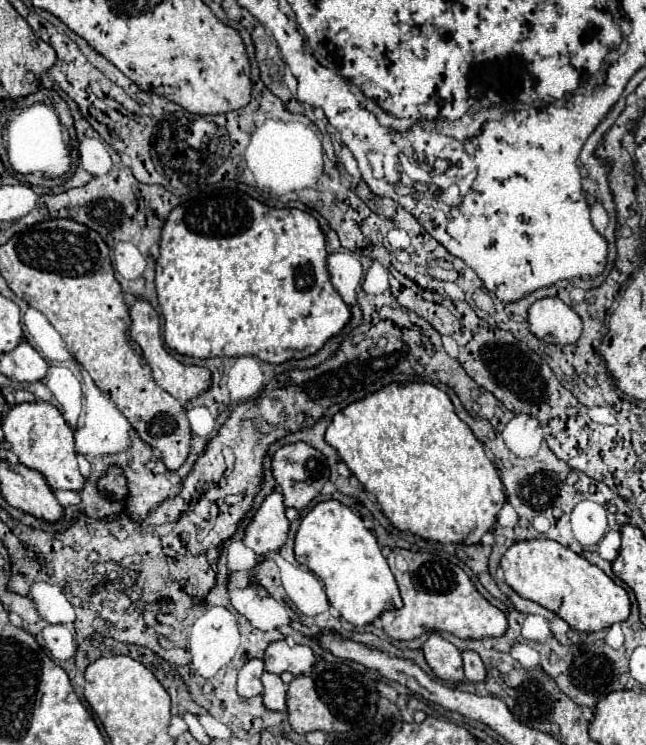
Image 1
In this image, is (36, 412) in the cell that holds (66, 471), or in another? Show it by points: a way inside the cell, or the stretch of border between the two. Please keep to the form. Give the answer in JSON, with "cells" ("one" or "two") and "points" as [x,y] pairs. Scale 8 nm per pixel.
{"cells":"one","points":[[53,465]]}

